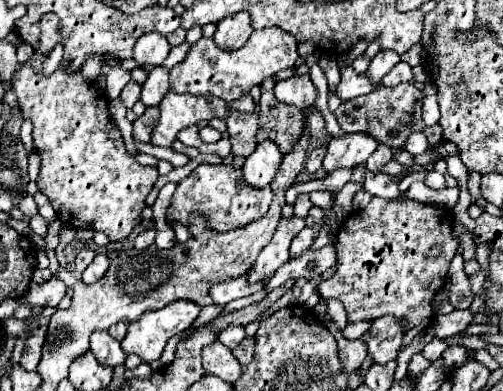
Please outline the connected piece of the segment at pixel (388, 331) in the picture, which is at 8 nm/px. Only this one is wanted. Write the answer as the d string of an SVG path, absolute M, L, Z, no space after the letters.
M377 318L375 324L361 336L367 344L367 356L373 364L385 364L397 358L403 330L395 318Z

